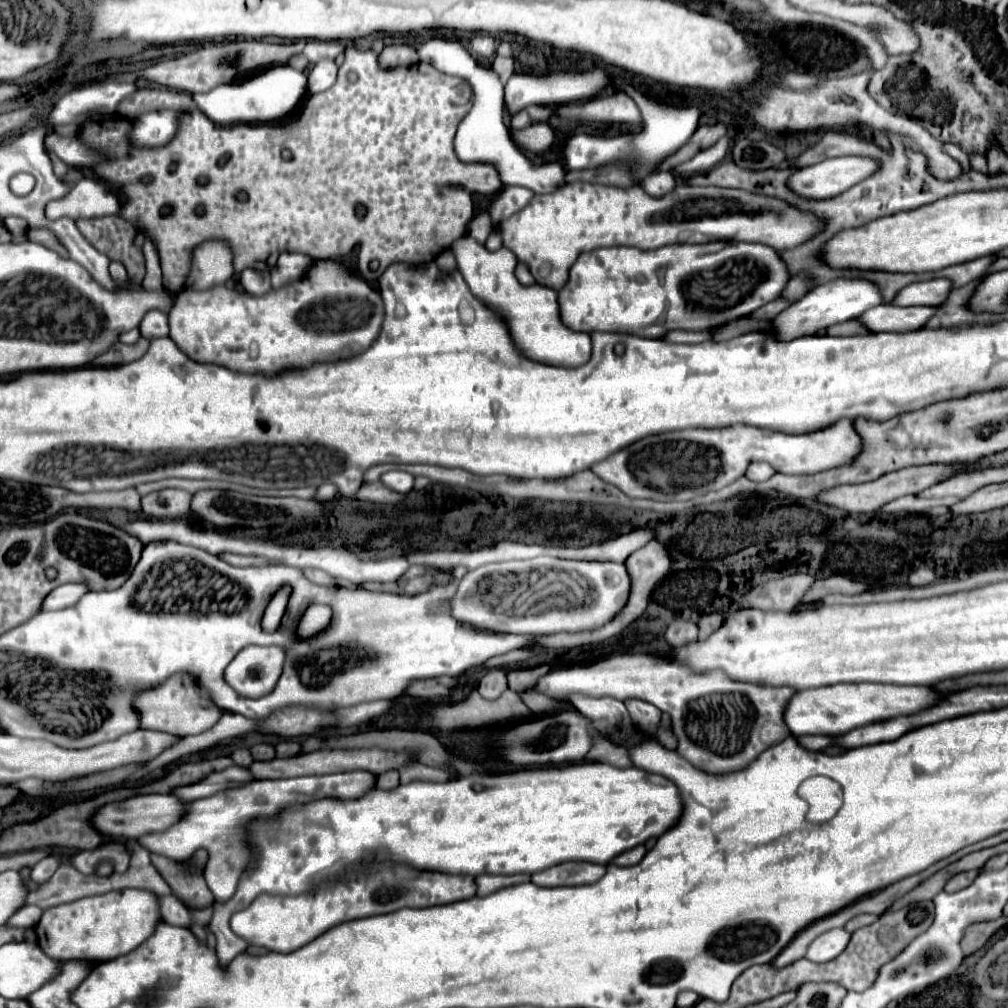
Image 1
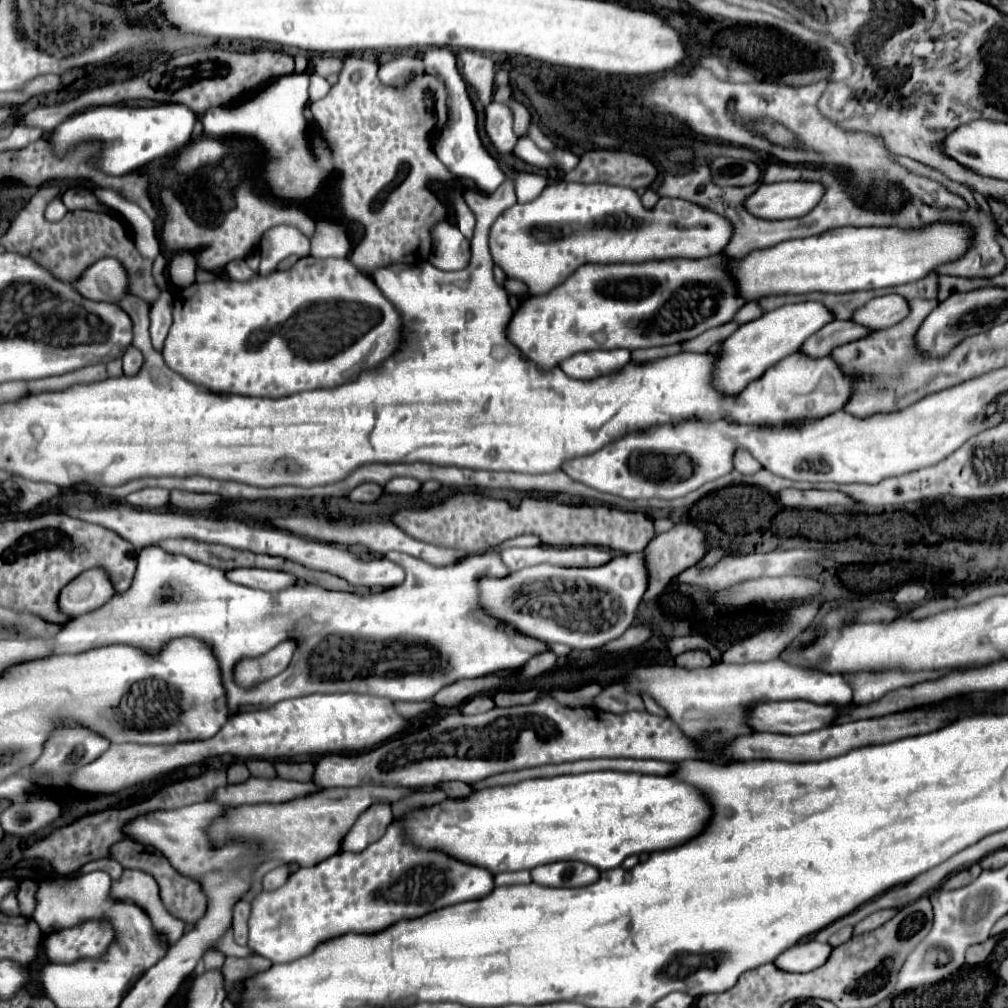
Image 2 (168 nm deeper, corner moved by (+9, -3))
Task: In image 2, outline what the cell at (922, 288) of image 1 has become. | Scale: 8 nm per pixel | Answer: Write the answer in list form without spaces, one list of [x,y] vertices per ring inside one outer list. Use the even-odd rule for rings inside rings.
[[[884,295],[884,297],[876,297],[870,303],[866,303],[864,307],[860,307],[852,319],[856,323],[870,327],[872,331],[878,331],[878,329],[888,329],[888,327],[900,323],[908,313],[910,313],[910,305],[908,305],[906,297]]]

